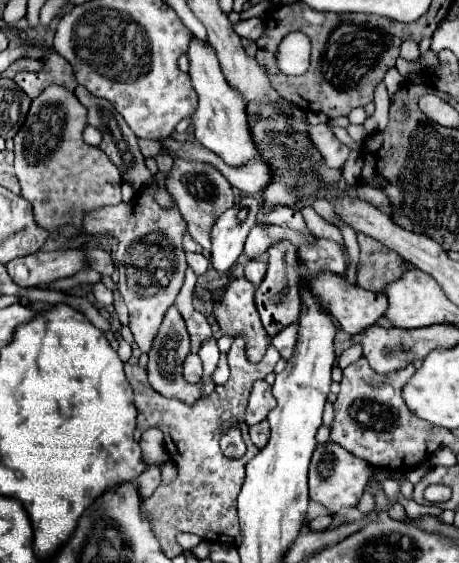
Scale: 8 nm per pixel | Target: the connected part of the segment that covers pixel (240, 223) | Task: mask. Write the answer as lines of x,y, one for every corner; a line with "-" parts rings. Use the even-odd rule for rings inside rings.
251,196
241,198
233,208
225,210
213,224
211,228
211,264
219,274
227,274
231,270
231,266
237,262
239,254
243,252
243,244
247,240
249,228
253,228
253,224
257,222
257,212
259,212
259,202

